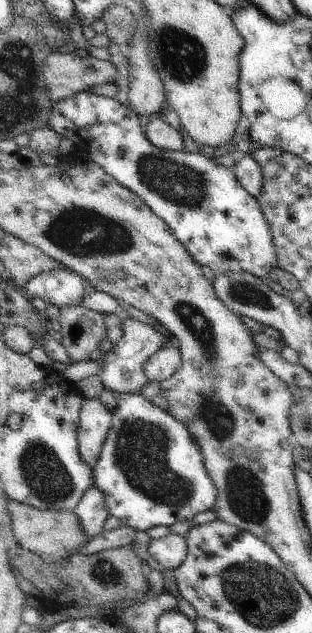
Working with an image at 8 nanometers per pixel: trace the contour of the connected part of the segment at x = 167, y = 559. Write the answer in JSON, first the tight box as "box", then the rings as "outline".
{"box":[149,534,189,570],"outline":[[[171,534],[164,539],[153,540],[149,550],[164,568],[176,570],[188,557],[189,543],[186,537]]]}

